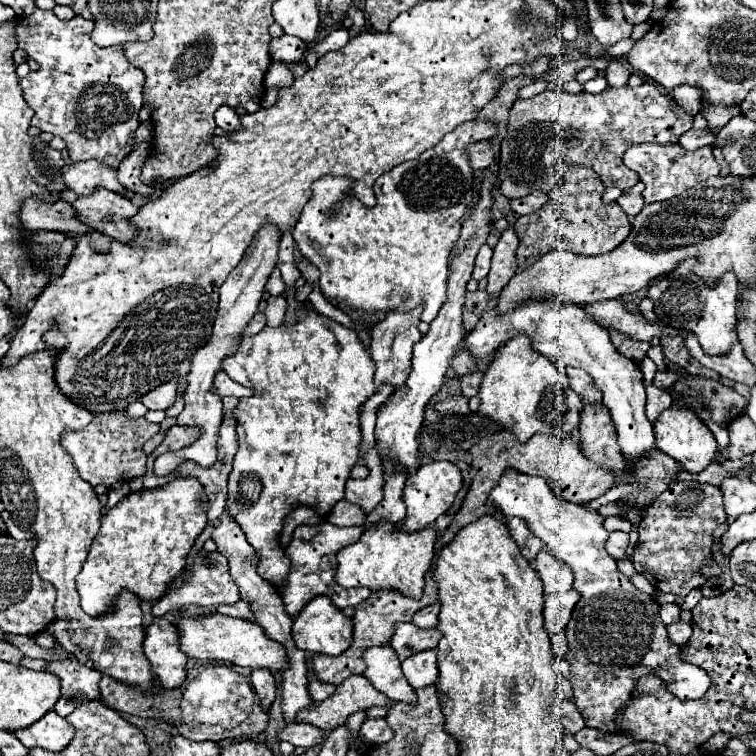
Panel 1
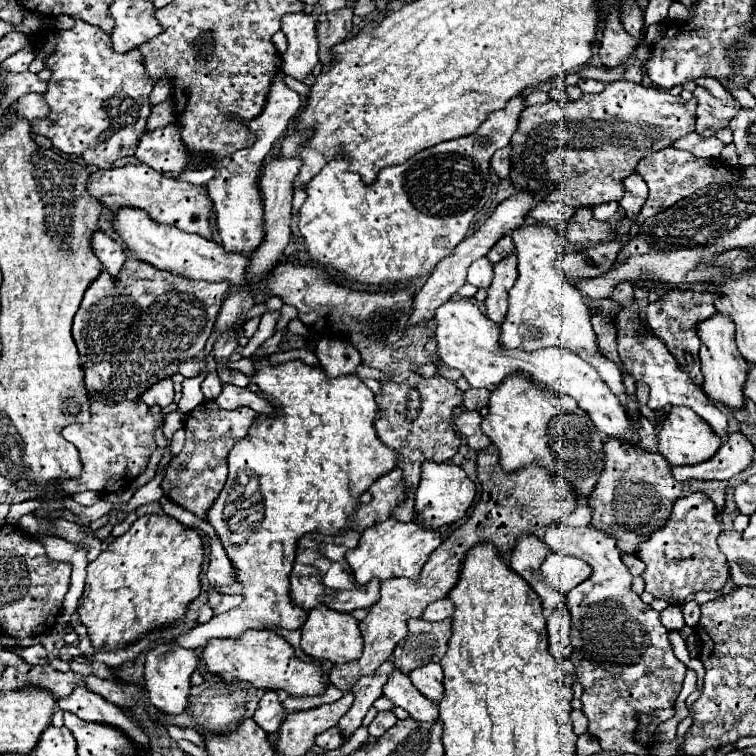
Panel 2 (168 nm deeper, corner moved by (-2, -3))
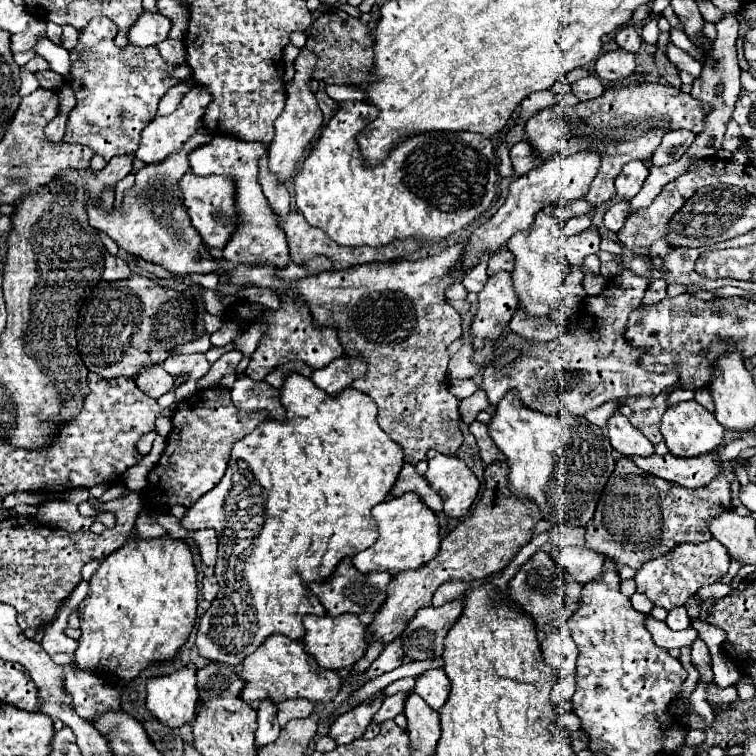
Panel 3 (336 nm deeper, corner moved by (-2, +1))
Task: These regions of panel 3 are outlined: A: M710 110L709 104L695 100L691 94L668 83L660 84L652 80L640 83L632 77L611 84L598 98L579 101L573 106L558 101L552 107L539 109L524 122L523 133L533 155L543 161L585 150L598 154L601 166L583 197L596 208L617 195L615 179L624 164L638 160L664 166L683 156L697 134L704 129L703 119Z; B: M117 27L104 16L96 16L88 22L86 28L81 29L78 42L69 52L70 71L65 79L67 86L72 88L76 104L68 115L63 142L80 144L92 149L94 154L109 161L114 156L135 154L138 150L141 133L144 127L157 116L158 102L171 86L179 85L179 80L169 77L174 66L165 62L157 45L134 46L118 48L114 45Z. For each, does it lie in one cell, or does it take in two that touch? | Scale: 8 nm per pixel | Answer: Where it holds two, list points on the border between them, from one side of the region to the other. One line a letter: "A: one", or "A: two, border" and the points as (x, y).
A: two, border (696, 135), (691, 130), (684, 128), (669, 131), (661, 139), (649, 162)
B: one

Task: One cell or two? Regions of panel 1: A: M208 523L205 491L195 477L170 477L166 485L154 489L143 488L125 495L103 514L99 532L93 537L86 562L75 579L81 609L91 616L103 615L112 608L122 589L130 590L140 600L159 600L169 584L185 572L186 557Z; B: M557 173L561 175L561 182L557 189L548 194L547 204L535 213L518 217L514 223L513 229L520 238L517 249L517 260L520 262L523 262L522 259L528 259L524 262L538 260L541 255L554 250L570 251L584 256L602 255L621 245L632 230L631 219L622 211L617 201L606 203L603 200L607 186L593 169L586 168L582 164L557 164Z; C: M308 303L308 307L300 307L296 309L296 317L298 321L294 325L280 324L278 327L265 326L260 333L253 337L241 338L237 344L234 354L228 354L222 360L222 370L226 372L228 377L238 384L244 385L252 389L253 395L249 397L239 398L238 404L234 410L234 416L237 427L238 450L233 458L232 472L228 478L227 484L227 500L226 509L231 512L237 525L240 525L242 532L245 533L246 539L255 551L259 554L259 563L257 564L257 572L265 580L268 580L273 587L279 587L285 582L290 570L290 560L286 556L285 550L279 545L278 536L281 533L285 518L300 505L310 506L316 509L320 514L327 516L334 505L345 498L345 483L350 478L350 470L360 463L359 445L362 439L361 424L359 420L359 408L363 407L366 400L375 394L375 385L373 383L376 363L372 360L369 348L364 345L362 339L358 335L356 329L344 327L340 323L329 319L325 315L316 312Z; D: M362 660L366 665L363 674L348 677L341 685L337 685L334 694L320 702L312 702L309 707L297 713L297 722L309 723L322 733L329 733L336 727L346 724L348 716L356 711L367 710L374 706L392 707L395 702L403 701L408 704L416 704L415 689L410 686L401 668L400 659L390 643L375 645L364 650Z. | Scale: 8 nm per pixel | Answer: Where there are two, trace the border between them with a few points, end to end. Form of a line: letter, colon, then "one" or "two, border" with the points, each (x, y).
A: one
B: one
C: one
D: two, border (362, 674), (378, 689), (394, 702)

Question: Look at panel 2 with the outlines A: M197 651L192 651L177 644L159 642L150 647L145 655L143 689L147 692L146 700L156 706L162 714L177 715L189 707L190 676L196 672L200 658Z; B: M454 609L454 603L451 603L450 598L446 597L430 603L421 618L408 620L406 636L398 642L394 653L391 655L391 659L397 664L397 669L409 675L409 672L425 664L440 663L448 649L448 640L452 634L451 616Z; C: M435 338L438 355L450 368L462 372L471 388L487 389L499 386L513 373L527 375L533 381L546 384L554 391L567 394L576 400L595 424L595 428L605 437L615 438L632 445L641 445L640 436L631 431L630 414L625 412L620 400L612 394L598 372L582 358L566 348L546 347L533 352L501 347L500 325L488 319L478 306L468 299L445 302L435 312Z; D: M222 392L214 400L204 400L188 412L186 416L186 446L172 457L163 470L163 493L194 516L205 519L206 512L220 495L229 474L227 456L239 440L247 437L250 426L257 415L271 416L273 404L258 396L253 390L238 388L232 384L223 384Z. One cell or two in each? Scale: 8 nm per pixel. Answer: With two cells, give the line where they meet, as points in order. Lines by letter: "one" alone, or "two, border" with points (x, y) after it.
A: one
B: two, border (450, 617), (435, 621), (421, 618)
C: one
D: two, border (214, 402), (224, 409), (234, 409), (246, 405), (257, 414)

